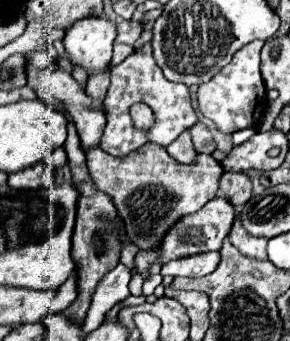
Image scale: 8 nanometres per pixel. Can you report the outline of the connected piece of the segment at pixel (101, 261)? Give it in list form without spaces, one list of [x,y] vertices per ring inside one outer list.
[[[68,122],[68,138],[64,142],[64,150],[68,154],[68,166],[70,166],[70,172],[72,172],[72,184],[78,190],[76,226],[74,226],[74,234],[72,234],[72,258],[74,258],[76,268],[78,268],[78,298],[76,298],[76,302],[72,306],[68,306],[64,310],[64,316],[70,318],[76,324],[82,324],[84,318],[86,318],[86,312],[90,308],[92,294],[94,294],[98,282],[112,268],[116,268],[116,264],[120,260],[120,244],[118,244],[118,240],[114,236],[114,230],[106,228],[106,226],[102,226],[98,222],[98,216],[114,216],[116,208],[114,208],[112,200],[94,186],[94,182],[92,182],[92,178],[88,174],[88,168],[86,168],[86,154],[80,148],[78,134],[76,134],[76,128],[74,128],[72,122]]]

